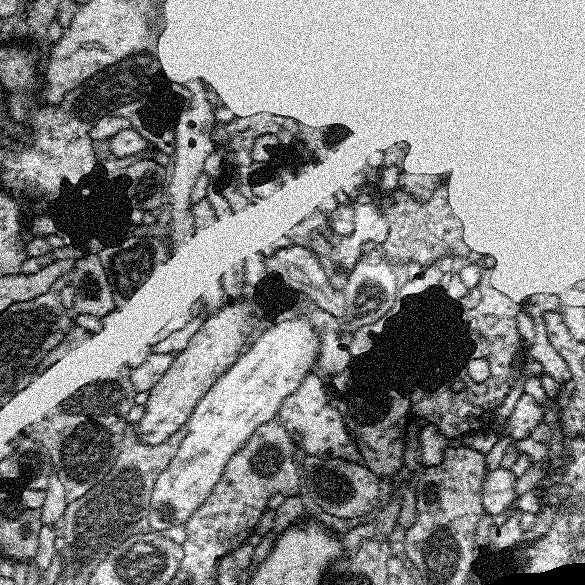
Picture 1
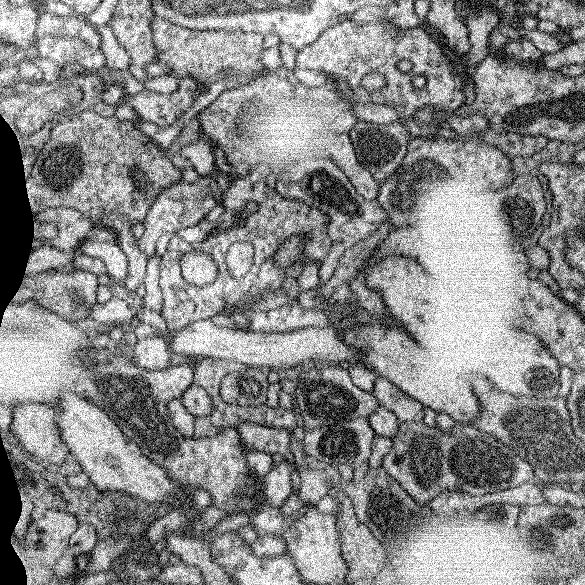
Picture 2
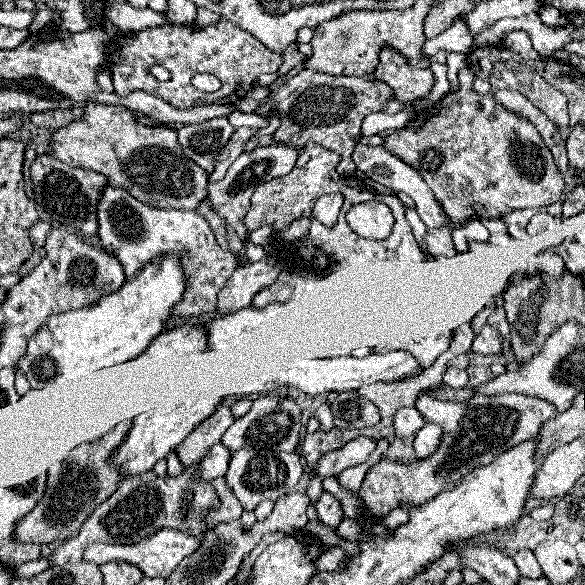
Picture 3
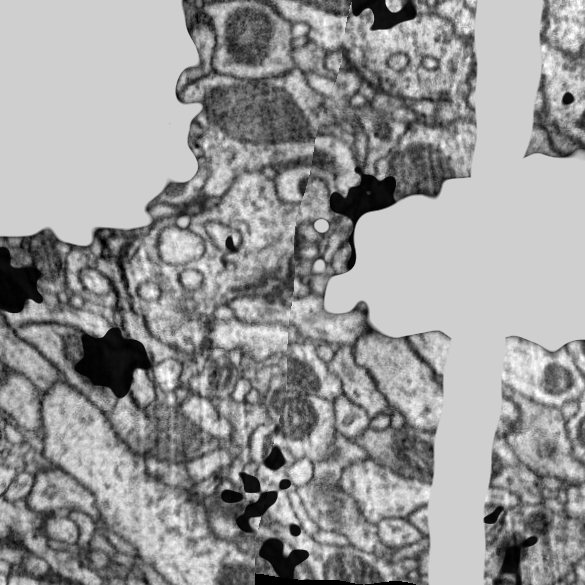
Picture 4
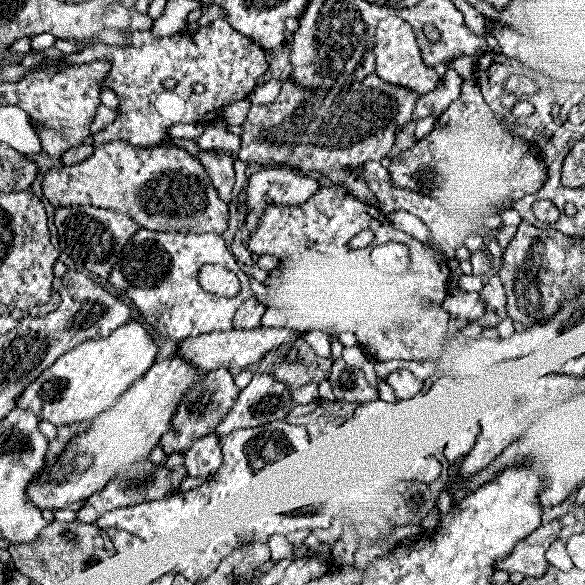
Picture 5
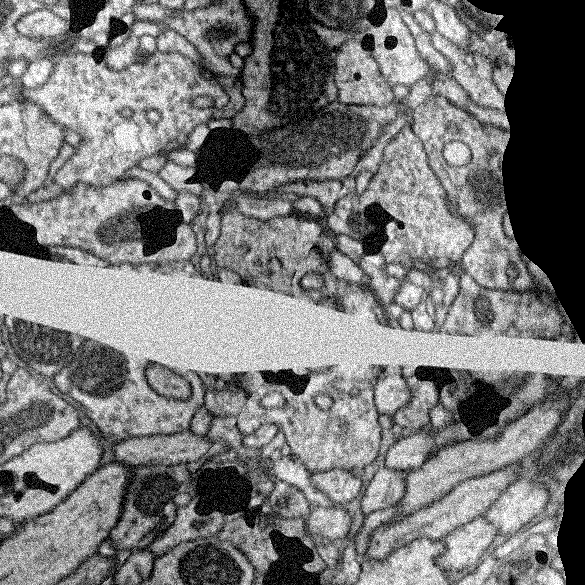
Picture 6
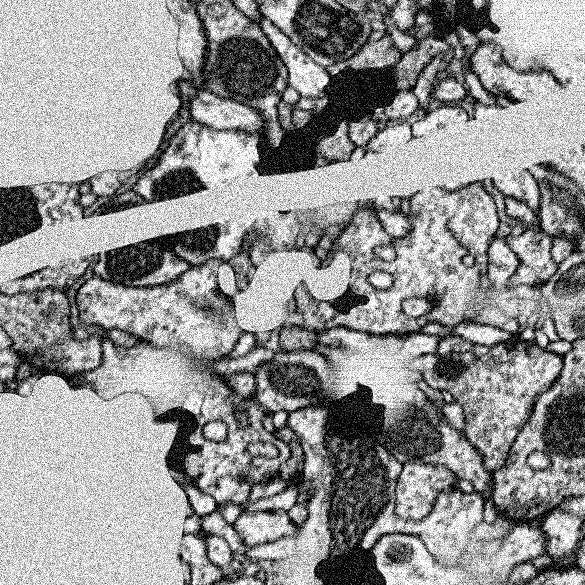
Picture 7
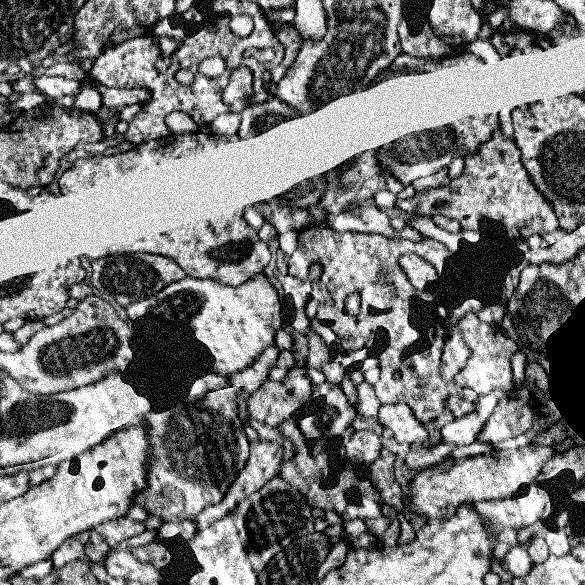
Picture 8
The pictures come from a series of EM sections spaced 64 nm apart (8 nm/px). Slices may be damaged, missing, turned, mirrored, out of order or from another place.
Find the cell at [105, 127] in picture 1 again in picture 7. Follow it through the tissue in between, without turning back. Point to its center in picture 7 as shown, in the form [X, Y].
[515, 180]

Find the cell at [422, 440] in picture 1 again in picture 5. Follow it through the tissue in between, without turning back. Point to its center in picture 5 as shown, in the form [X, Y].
[117, 177]

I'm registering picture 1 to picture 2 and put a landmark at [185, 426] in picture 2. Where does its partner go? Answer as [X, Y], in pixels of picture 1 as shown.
[105, 130]

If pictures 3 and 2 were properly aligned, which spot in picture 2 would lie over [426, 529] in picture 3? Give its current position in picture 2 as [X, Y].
[182, 506]

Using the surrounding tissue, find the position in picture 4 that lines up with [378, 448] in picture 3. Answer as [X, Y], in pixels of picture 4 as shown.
[186, 409]

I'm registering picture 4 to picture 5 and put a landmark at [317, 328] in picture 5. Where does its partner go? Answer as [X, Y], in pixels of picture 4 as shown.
[253, 327]

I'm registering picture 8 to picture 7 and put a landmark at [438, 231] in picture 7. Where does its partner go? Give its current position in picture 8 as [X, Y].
[394, 367]

